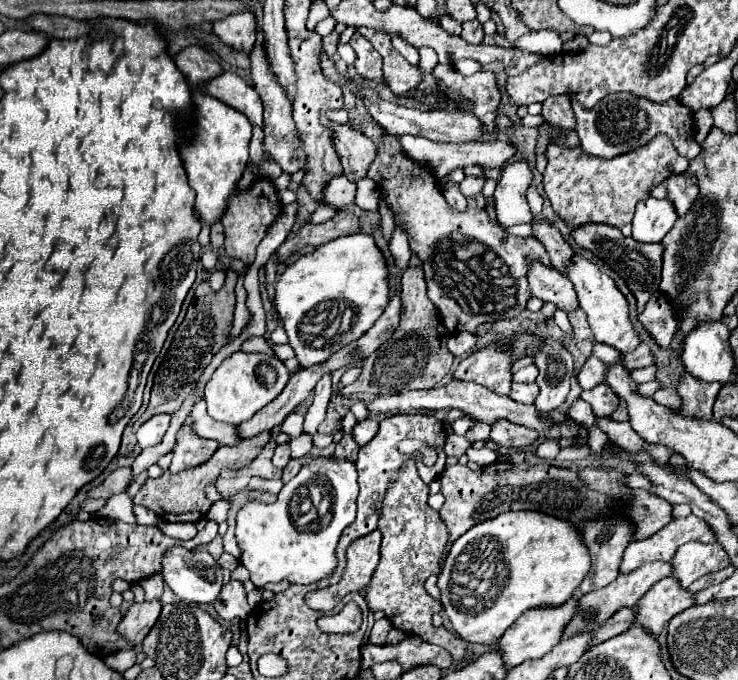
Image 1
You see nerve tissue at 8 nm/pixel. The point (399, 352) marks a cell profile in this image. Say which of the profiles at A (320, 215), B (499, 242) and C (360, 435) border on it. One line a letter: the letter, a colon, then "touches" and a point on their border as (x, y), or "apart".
A: apart
B: touches (433, 303)
C: apart

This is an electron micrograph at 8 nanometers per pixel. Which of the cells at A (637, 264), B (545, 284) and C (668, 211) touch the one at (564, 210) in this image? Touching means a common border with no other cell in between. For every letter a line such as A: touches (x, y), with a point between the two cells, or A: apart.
A: touches (596, 222)
B: apart
C: touches (636, 206)

